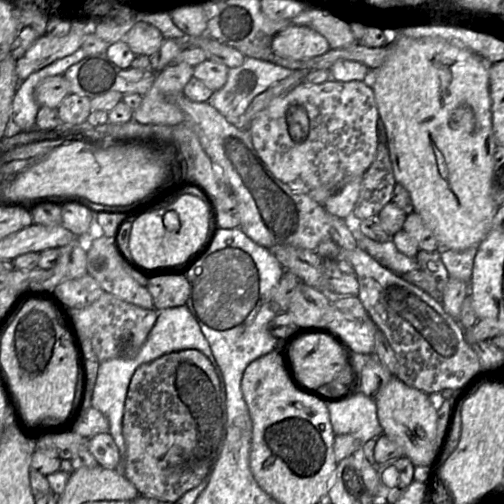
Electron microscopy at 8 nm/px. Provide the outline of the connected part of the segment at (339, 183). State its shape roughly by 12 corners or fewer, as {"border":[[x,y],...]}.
{"border":[[364,81],[301,83],[253,120],[259,156],[324,206],[378,148]]}

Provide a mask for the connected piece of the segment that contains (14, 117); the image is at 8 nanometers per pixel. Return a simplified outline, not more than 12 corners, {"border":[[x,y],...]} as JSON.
{"border":[[80,47],[20,81],[7,131],[34,129],[36,87],[87,55]]}

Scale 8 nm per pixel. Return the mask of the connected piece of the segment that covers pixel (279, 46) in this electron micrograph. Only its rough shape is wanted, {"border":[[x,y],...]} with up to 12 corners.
{"border":[[288,26],[271,43],[283,57],[323,55],[327,39],[306,26]]}

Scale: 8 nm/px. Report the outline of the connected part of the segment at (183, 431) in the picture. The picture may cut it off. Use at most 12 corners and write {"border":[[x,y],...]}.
{"border":[[206,355],[139,366],[119,471],[176,503],[211,474],[226,406]]}

